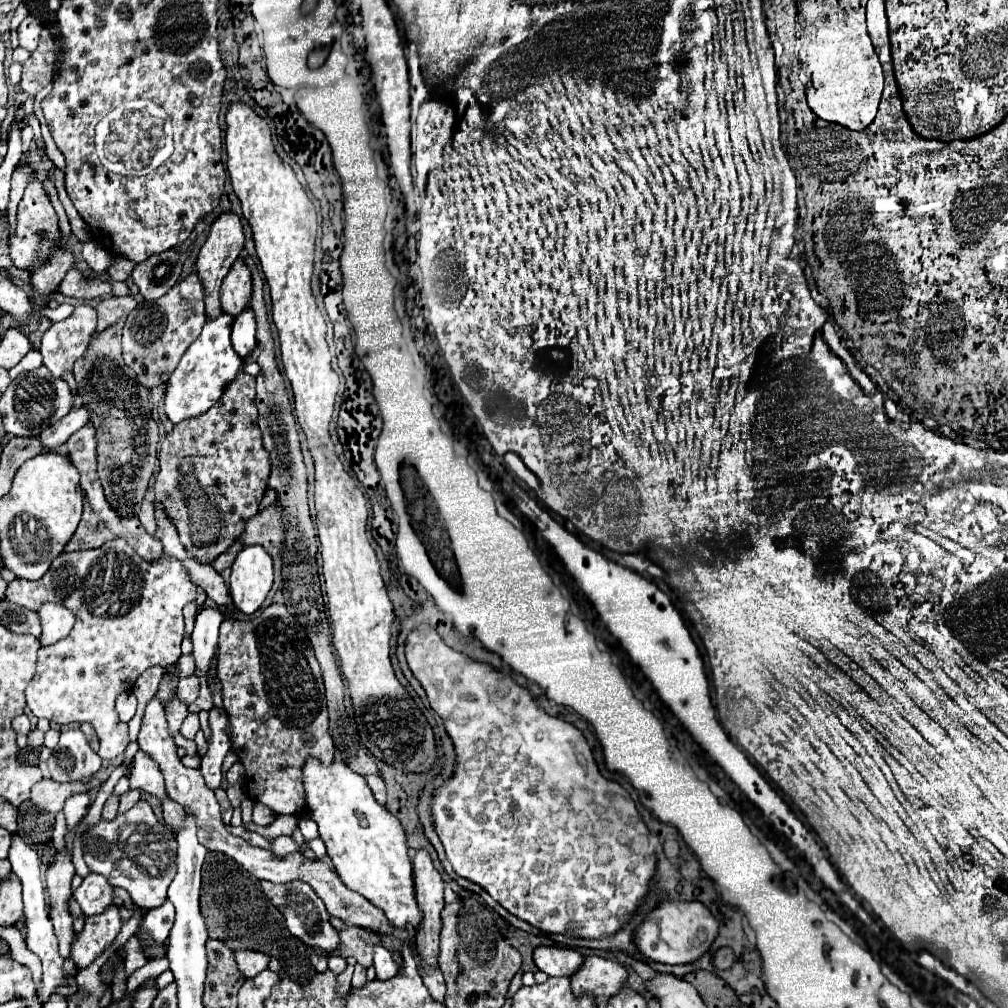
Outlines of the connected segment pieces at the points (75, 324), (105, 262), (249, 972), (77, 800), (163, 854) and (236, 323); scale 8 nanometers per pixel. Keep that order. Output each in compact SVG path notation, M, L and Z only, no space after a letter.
M81 304L69 318L53 322L53 326L43 334L39 352L43 356L43 364L55 378L61 378L63 374L73 370L77 358L85 354L89 340L95 334L95 326L95 308Z
M94 241L82 245L82 257L97 274L102 274L111 265L111 253Z
M237 950L235 958L237 958L237 964L239 964L239 970L247 978L253 978L261 970L265 970L267 964L269 964L269 956L267 954L253 952L253 950Z
M85 792L69 796L65 802L65 808L63 808L65 818L67 818L67 828L73 828L83 818L87 808L89 808L89 796Z
M139 800L131 810L113 820L99 820L81 836L83 858L91 872L103 874L111 886L125 888L135 906L143 910L157 908L167 898L167 888L175 876L177 842L171 830L157 822L151 806Z
M247 306L245 310L241 310L241 314L235 316L233 320L233 332L231 332L231 342L233 342L233 350L241 356L247 358L253 348L255 348L255 332L257 332L257 320L253 310Z

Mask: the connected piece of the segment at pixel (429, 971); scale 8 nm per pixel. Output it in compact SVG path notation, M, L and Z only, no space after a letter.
M423 968L421 970L421 978L423 978L429 994L437 1002L443 1002L443 996L445 996L445 980L443 980L441 970L439 968Z

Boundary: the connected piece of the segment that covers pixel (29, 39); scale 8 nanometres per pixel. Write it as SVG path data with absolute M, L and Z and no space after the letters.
M27 16L17 28L19 46L25 48L25 50L35 50L37 42L39 42L39 32L41 32L39 20L35 16Z

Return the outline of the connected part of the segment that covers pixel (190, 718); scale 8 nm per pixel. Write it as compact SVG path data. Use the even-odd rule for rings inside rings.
M189 713L185 720L183 720L183 724L181 724L181 734L185 736L185 738L195 738L195 734L197 734L197 730L200 730L200 722L199 717L196 713Z

